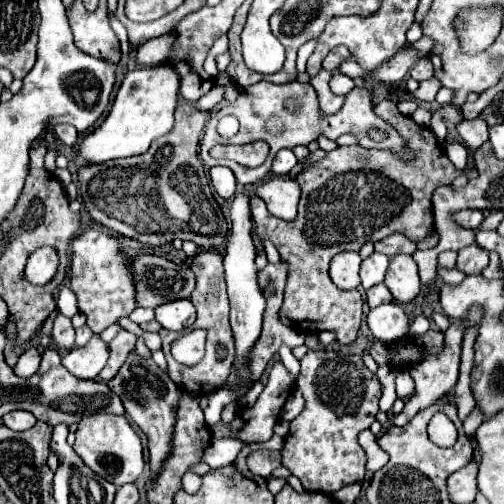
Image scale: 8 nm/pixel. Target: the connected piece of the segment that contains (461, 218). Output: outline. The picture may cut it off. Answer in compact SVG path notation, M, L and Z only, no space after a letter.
M464 209L464 211L458 211L454 215L456 223L460 227L466 227L466 229L474 229L478 227L482 221L484 221L484 213L482 211L472 211L472 209Z

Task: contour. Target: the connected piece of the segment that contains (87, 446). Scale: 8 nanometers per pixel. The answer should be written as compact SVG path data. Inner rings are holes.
M96 413L88 415L78 423L76 431L76 453L82 457L82 461L102 479L114 483L114 485L126 485L134 483L142 471L144 471L144 455L142 455L142 443L138 433L130 427L126 417L110 415L110 413Z

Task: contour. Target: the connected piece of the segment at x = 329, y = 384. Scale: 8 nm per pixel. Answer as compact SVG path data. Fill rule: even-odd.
M310 349L300 359L298 391L304 397L304 411L290 423L290 433L286 435L286 445L282 449L282 465L302 481L304 491L324 491L334 493L344 485L360 483L366 475L366 453L358 445L360 431L368 429L378 413L380 381L362 363L360 355L344 355L336 349Z

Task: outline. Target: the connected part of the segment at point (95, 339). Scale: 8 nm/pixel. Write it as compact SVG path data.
M92 335L84 347L74 347L68 351L62 357L62 363L72 375L80 379L94 379L104 369L108 355L108 343L104 343L100 335Z

